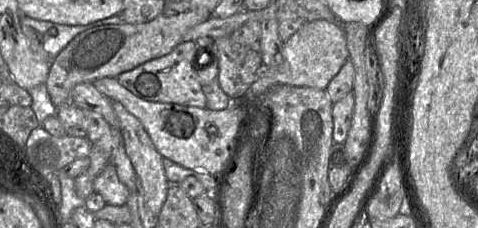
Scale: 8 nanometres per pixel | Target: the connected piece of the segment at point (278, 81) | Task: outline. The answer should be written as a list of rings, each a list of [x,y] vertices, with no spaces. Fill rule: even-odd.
[[[318,19],[304,24],[289,40],[283,43],[284,62],[279,66],[266,66],[263,62],[258,77],[247,93],[262,97],[271,88],[289,84],[326,90],[349,58],[346,36],[340,22]]]

